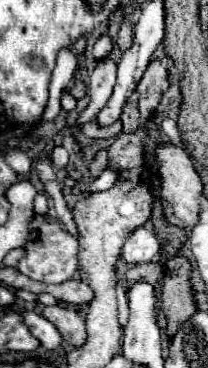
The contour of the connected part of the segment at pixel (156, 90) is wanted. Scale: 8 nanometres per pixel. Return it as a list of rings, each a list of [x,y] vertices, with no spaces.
[[[150,61],[136,91],[140,93],[138,97],[138,109],[140,109],[140,117],[150,121],[154,117],[154,111],[162,99],[162,93],[170,87],[170,75],[168,71],[162,67],[162,61]]]

